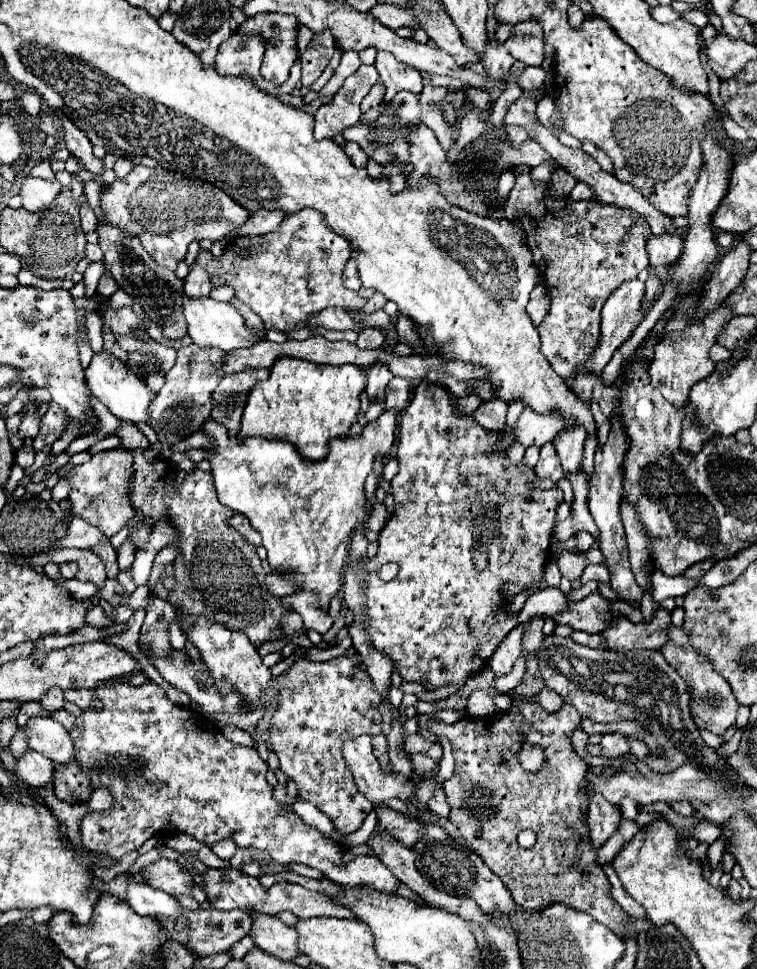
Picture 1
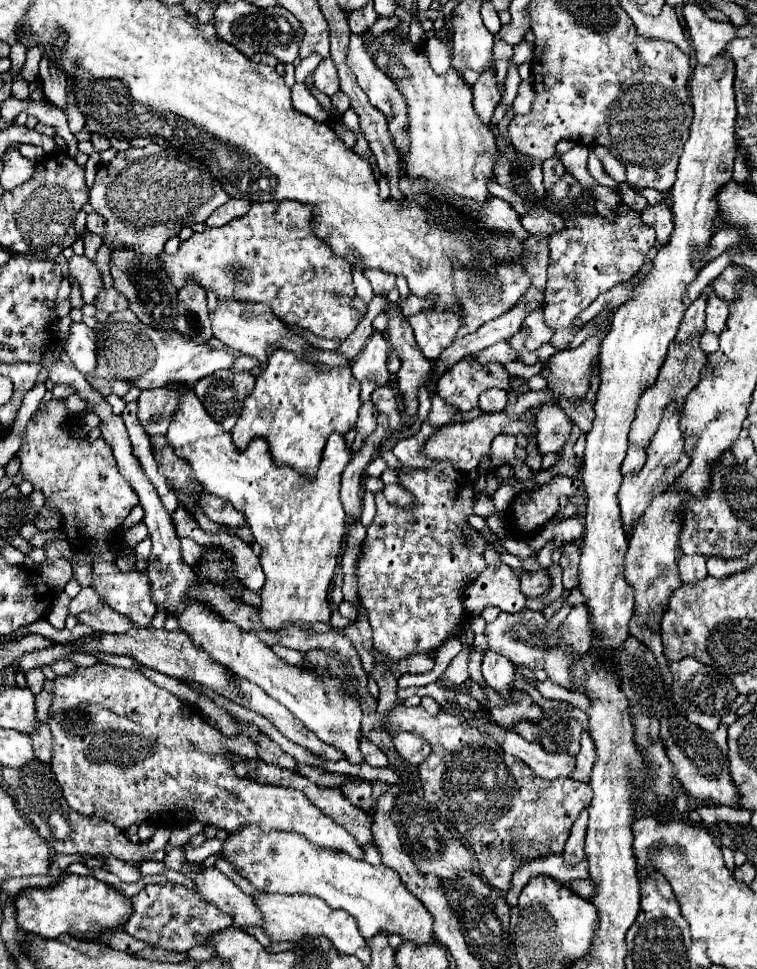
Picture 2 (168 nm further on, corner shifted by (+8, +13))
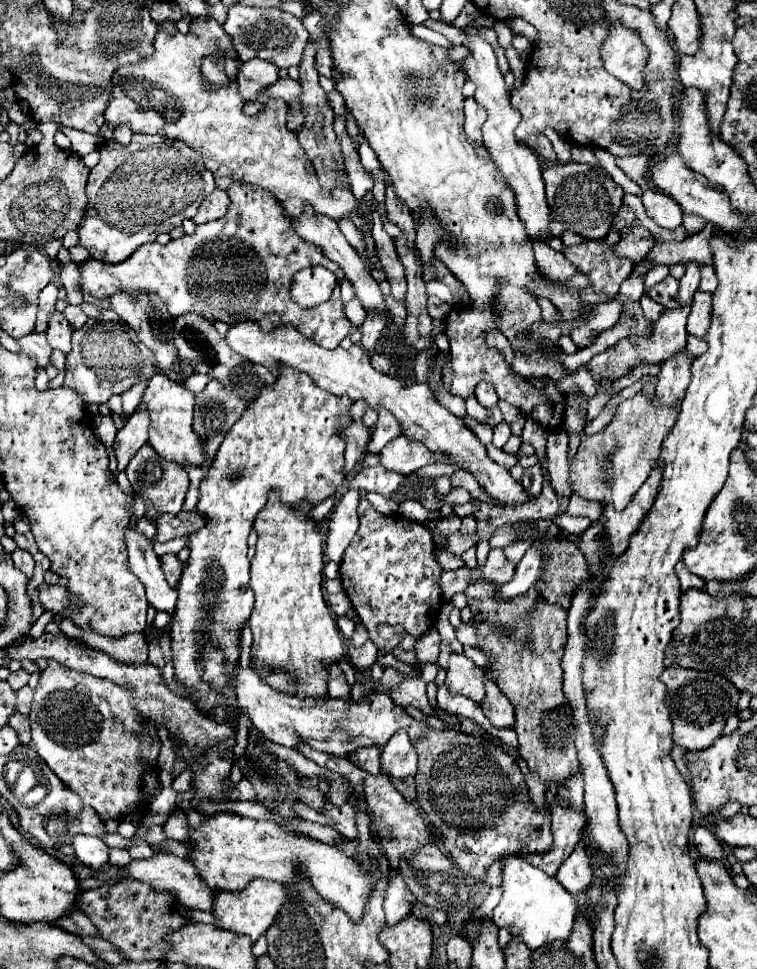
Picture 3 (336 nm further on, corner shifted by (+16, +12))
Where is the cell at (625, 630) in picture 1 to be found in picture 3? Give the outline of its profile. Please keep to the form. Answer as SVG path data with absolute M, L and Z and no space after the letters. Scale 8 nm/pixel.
M478 580L472 582L464 594L470 600L472 612L484 612L484 620L492 622L492 626L508 624L510 630L514 630L508 638L496 638L496 634L488 634L488 638L484 638L482 650L498 658L484 672L486 676L496 680L498 688L514 706L514 730L520 742L518 750L520 756L528 762L530 770L538 772L540 780L546 784L564 782L564 778L568 778L568 774L572 774L572 770L576 770L578 766L574 746L576 730L572 720L572 708L564 698L563 671L560 666L566 646L566 610L544 602L534 608L534 586L526 594L520 594L512 600L494 600L496 586L492 586L492 582Z

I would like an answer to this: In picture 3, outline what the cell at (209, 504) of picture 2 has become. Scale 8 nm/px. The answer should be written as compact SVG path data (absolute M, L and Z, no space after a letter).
M182 510L180 514L174 514L174 516L160 514L156 540L158 542L168 542L172 538L192 534L192 532L200 530L204 524L206 524L206 520L204 520L202 514L198 514L198 510L192 510L192 512Z

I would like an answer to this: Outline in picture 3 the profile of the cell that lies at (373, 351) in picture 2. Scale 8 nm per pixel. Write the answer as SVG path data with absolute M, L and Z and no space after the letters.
M368 314L360 330L362 330L362 340L360 340L362 348L366 348L368 352L374 352L376 342L384 332L384 318L380 318L380 314Z

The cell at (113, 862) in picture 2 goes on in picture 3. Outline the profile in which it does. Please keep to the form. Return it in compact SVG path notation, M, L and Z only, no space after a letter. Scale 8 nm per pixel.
M80 834L80 838L74 838L72 842L76 858L86 864L92 866L96 870L102 870L108 864L108 852L110 848L104 844L102 838L88 838L84 834Z

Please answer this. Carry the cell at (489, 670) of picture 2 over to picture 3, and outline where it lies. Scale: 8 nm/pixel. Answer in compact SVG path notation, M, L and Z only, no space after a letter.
M484 678L484 688L486 696L482 700L482 712L486 718L496 726L496 728L512 728L514 726L514 710L508 698L500 692L496 682L492 678Z

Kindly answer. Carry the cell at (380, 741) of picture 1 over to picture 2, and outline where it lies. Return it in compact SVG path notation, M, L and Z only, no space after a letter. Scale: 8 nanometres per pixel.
M362 741L362 743L360 743L360 751L364 753L368 765L372 765L372 767L388 767L388 759L386 759L386 755L384 755L374 743L370 743L370 741Z

